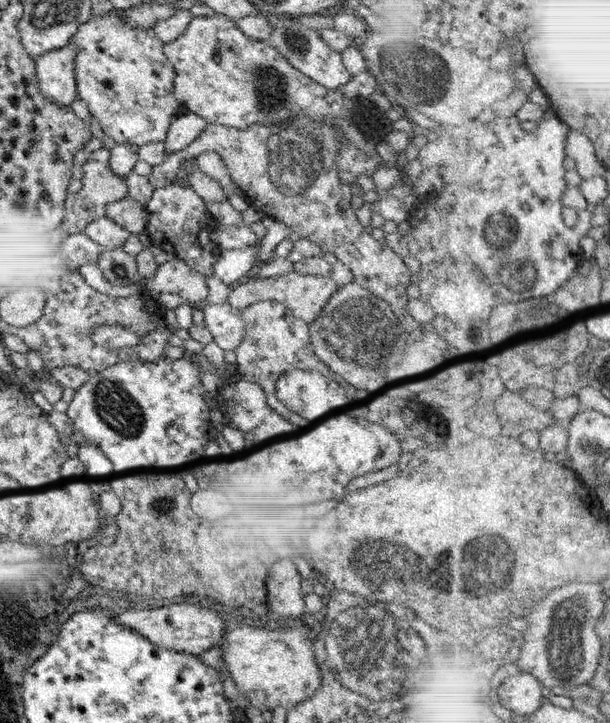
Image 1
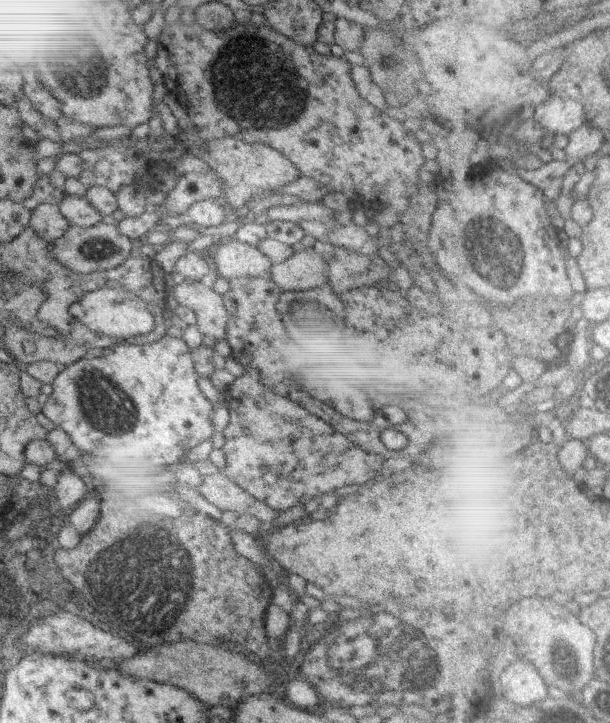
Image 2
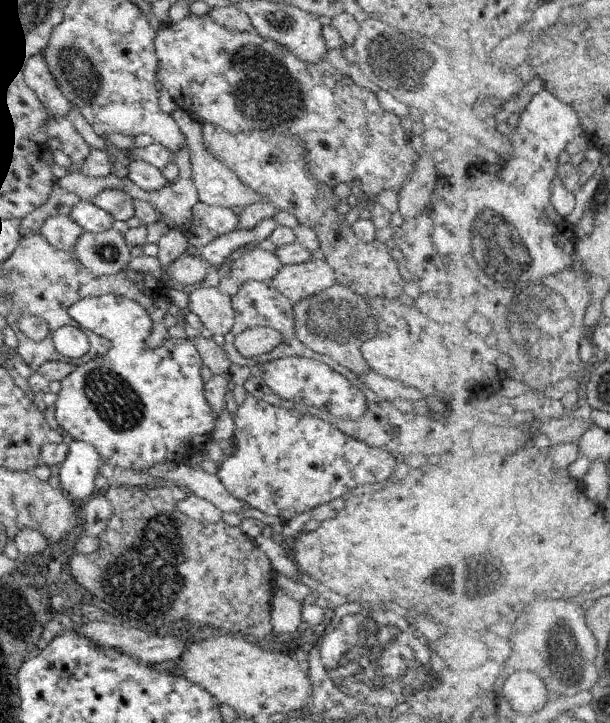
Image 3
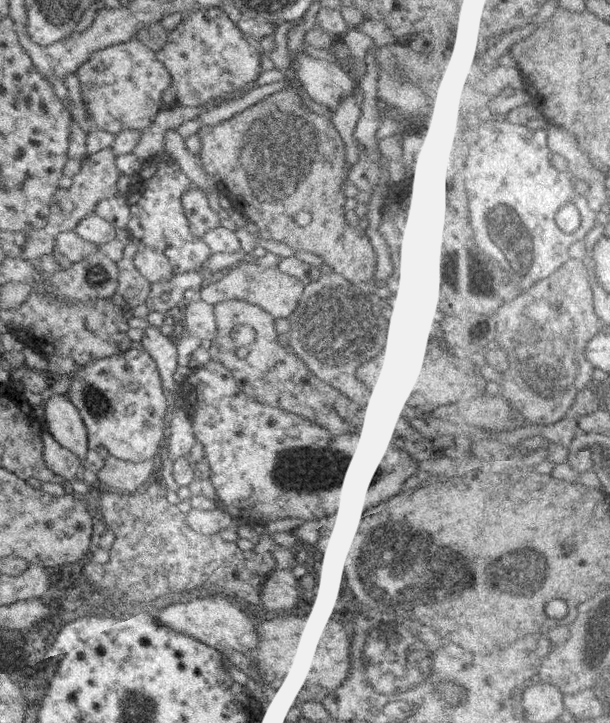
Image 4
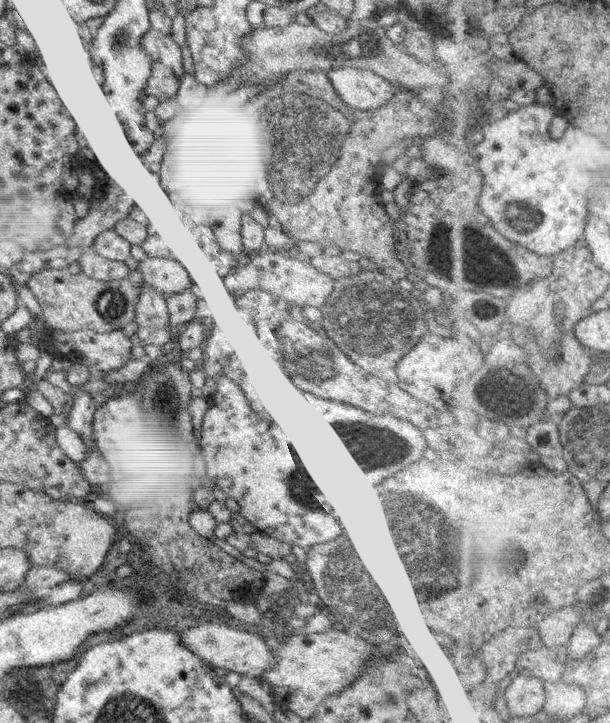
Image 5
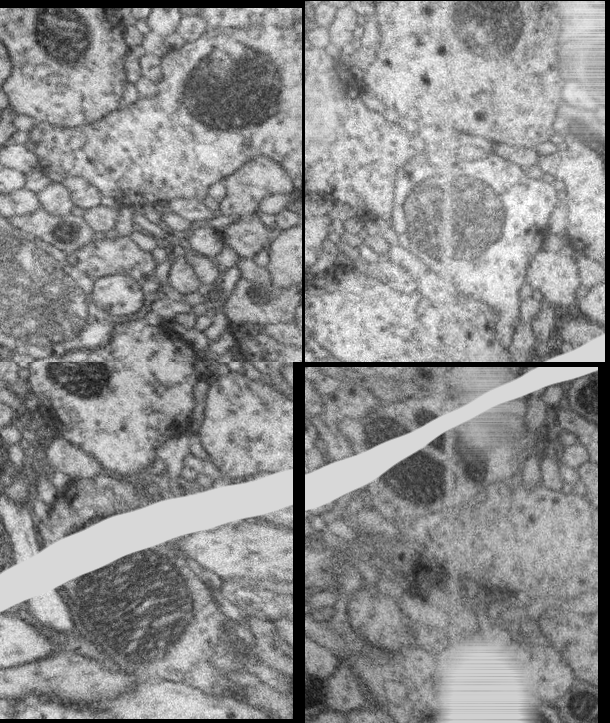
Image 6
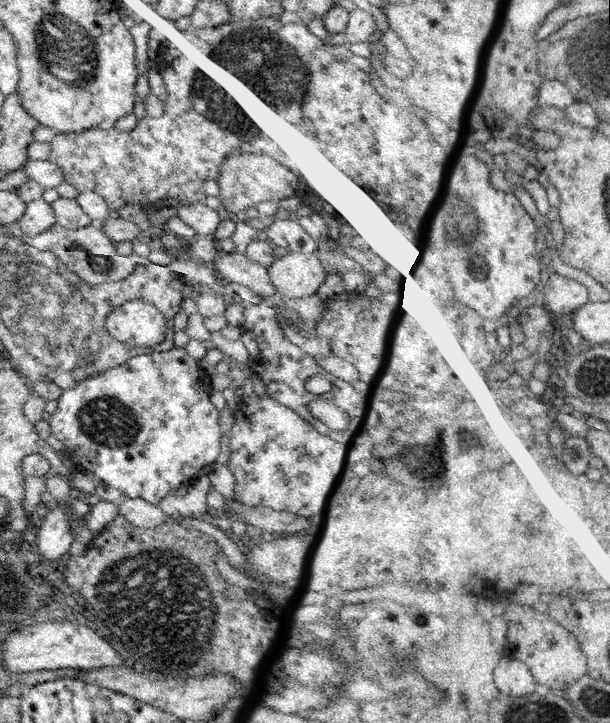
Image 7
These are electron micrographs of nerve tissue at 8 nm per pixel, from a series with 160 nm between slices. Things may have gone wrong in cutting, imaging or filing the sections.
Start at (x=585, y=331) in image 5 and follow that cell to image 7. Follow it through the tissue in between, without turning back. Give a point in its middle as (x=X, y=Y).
(x=601, y=322)

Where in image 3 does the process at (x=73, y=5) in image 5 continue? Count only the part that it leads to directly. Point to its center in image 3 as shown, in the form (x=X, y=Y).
(x=27, y=21)

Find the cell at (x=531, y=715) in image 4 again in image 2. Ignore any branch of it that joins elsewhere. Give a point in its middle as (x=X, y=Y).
(x=522, y=684)

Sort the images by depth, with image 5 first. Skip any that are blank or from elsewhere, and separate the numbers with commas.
5, 4, 1, 3, 2, 7, 6

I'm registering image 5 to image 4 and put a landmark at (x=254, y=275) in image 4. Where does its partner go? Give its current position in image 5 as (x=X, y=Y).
(x=276, y=262)

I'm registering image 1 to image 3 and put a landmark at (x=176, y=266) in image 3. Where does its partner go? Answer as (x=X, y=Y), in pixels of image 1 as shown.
(x=179, y=275)

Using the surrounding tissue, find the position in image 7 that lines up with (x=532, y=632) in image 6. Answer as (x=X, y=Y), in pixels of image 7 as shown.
(x=531, y=615)

